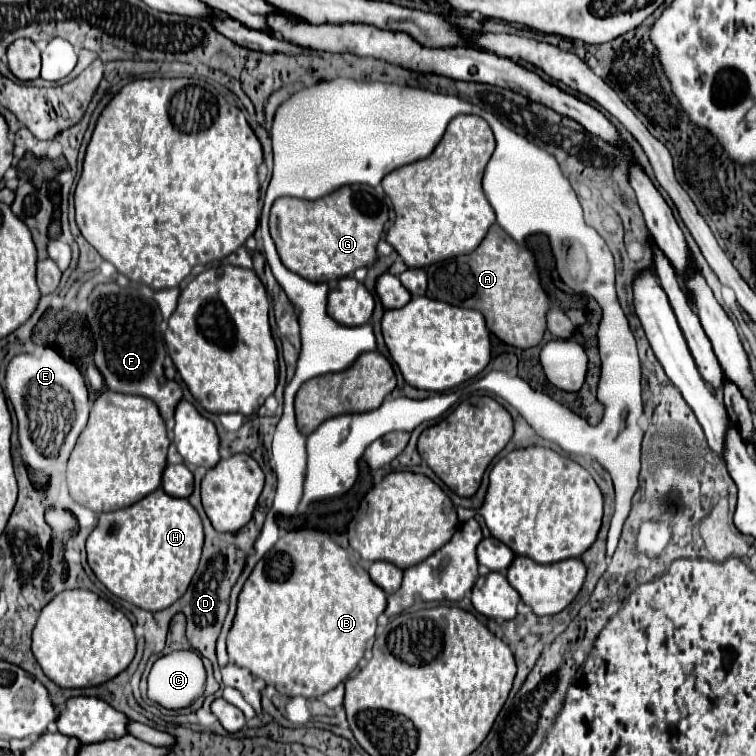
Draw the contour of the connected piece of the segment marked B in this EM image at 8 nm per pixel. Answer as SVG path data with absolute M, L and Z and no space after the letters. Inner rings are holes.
M282 529L280 539L256 563L254 571L250 573L248 581L244 583L244 587L242 587L242 591L238 595L236 617L234 617L232 629L228 631L228 657L238 667L248 669L252 675L266 681L266 685L272 685L280 695L288 695L288 697L298 697L298 695L302 695L302 697L320 697L320 695L328 693L330 689L334 689L338 683L342 683L348 677L348 673L352 669L356 669L356 665L364 657L368 639L372 639L374 633L376 633L376 619L384 609L386 609L386 593L380 593L380 589L376 589L376 585L372 585L368 573L358 565L358 561L354 557L350 557L350 553L346 549L336 545L326 533L314 531L314 529Z

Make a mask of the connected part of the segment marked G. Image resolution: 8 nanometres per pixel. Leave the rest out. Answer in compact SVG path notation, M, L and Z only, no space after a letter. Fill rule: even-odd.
M368 185L342 187L316 201L282 197L274 201L272 213L278 221L276 249L280 261L292 273L316 283L342 279L352 275L358 267L374 263L376 243L388 221L388 207L382 203L382 191Z

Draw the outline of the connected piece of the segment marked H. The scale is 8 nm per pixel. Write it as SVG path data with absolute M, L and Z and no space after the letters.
M156 489L130 507L100 515L86 551L90 569L108 591L140 609L160 611L188 589L198 569L202 543L204 531L196 509L186 499L174 499Z

